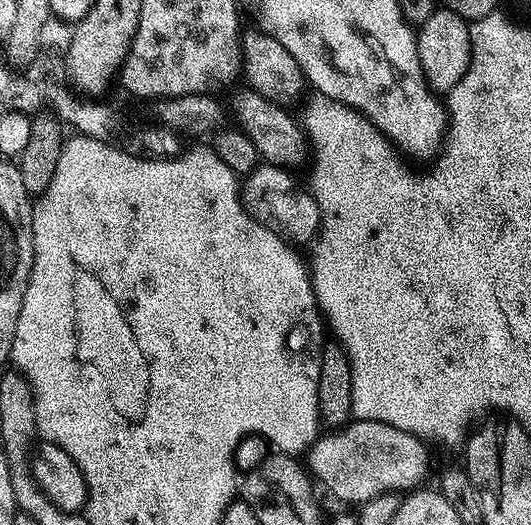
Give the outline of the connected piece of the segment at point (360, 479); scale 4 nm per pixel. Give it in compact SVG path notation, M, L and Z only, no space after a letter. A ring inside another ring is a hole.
M351 419L345 426L319 435L304 456L309 475L346 504L361 506L385 492L414 490L426 476L430 456L421 439L384 422Z

